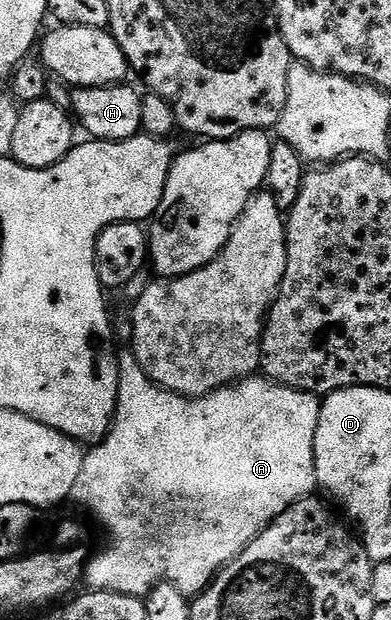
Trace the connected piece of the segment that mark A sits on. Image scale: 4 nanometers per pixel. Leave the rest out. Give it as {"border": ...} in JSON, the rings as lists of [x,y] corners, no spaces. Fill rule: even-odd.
{"border":[[[254,375],[245,378],[244,381],[235,385],[226,385],[223,389],[216,389],[213,393],[209,393],[206,397],[180,397],[177,393],[172,393],[167,391],[163,387],[159,387],[153,381],[146,380],[145,385],[140,385],[139,382],[133,381],[128,382],[127,387],[122,388],[121,395],[119,398],[119,404],[117,407],[117,414],[113,416],[113,425],[109,428],[109,433],[105,436],[103,441],[98,441],[92,446],[93,449],[84,454],[81,459],[81,470],[79,471],[79,479],[75,479],[75,487],[69,492],[69,501],[72,504],[77,504],[91,520],[97,521],[97,525],[101,528],[101,533],[105,536],[105,542],[101,545],[101,550],[97,554],[90,556],[88,558],[87,564],[84,569],[83,581],[84,584],[88,586],[90,590],[96,591],[98,593],[118,593],[119,595],[131,595],[132,597],[140,597],[142,599],[148,597],[149,593],[152,592],[153,588],[162,583],[168,583],[171,585],[177,585],[179,591],[183,591],[185,596],[192,599],[197,596],[198,593],[207,588],[211,582],[213,582],[214,577],[229,564],[233,558],[238,557],[242,551],[248,547],[253,540],[255,540],[258,535],[260,535],[261,530],[269,526],[277,516],[283,511],[287,511],[292,505],[297,501],[302,501],[304,497],[310,496],[318,488],[317,484],[317,472],[315,471],[315,451],[313,450],[313,444],[315,443],[315,431],[319,427],[319,415],[321,414],[321,401],[318,400],[314,394],[304,393],[298,389],[289,389],[285,385],[279,385],[275,381],[270,381],[261,375]]]}

